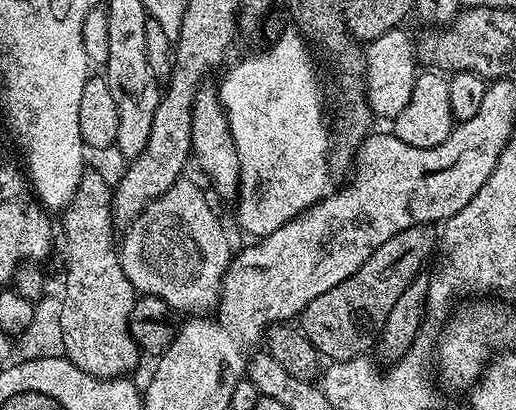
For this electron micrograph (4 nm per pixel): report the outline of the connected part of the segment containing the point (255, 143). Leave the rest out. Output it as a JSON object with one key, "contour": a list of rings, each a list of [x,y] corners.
{"contour":[[[288,26],[264,52],[255,52],[252,56],[245,57],[240,64],[233,65],[228,70],[223,85],[218,85],[217,88],[218,98],[222,102],[224,110],[227,111],[227,125],[233,134],[233,146],[237,150],[237,158],[239,159],[239,191],[237,193],[239,205],[235,208],[235,216],[239,219],[240,226],[251,235],[251,238],[262,238],[273,234],[295,216],[302,214],[306,208],[311,208],[314,204],[319,203],[324,196],[328,195],[329,189],[332,187],[332,185],[330,186],[332,165],[329,163],[331,150],[329,120],[323,117],[323,92],[319,89],[319,76],[315,73],[315,64],[311,61],[311,52],[307,47],[309,44],[303,33],[294,26]]]}

